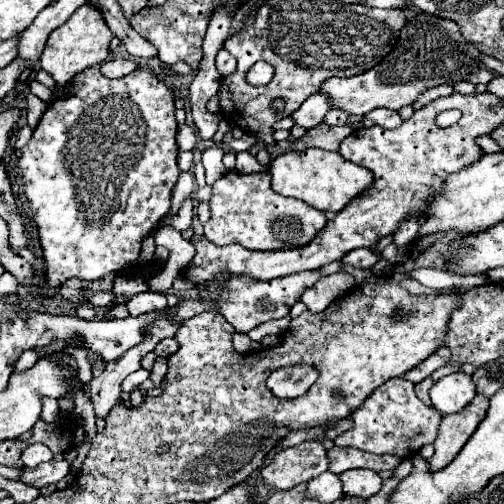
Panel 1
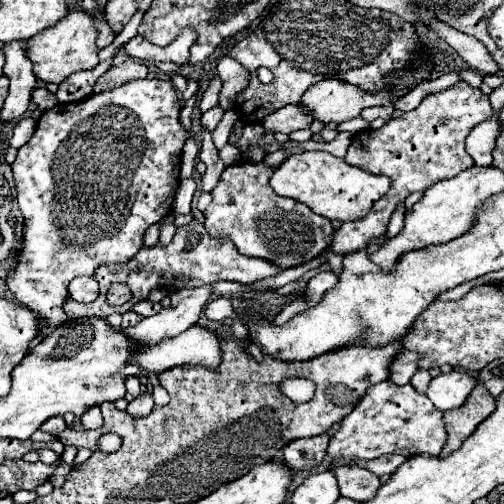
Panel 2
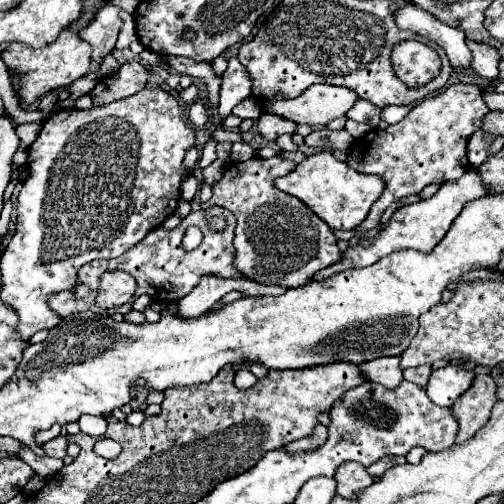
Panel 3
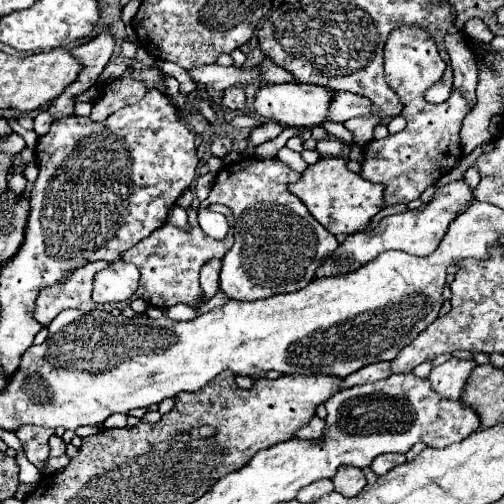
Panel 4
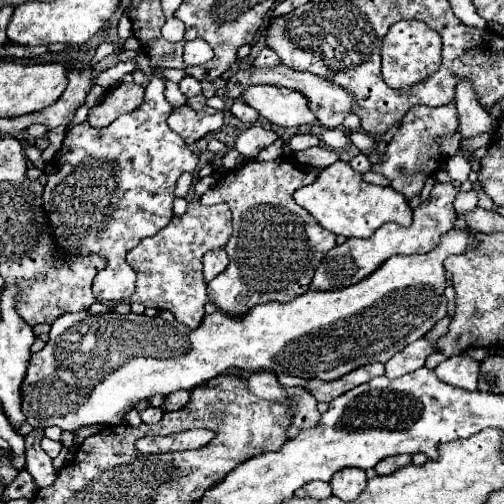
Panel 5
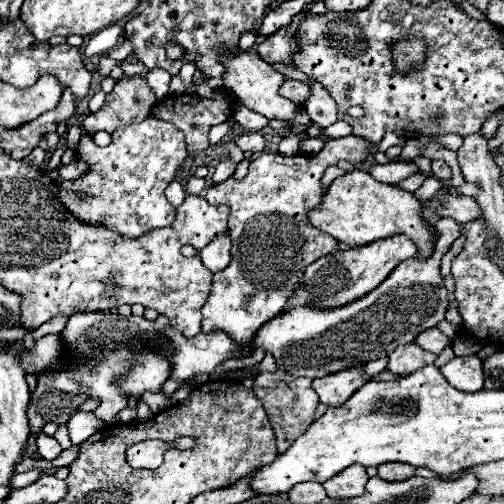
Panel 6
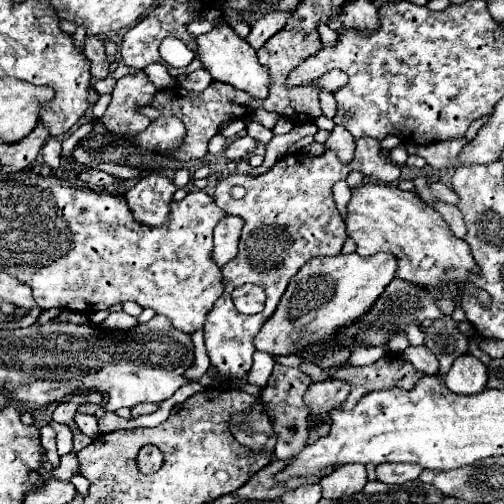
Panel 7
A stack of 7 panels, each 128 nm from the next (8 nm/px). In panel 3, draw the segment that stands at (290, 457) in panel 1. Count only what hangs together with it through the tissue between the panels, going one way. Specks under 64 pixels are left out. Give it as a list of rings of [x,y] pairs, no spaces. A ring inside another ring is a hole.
[[[316,424],[316,430],[306,436],[306,438],[300,438],[300,440],[294,440],[292,444],[286,446],[288,452],[300,452],[300,450],[312,450],[312,448],[318,448],[320,444],[324,444],[324,440],[328,438],[326,434],[326,426],[322,424]]]

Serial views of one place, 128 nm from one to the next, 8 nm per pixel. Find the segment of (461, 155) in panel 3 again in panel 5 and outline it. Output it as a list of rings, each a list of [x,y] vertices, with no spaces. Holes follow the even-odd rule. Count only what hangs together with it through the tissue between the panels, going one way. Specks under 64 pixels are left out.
[[[446,104],[446,106],[438,106],[438,108],[428,108],[428,106],[416,106],[412,108],[398,132],[394,134],[394,140],[386,146],[386,154],[382,156],[382,164],[374,166],[374,172],[384,174],[386,178],[392,180],[392,188],[400,194],[406,196],[406,200],[414,198],[416,194],[420,194],[424,182],[428,176],[434,176],[434,172],[442,166],[442,162],[446,158],[442,158],[436,138],[442,134],[450,134],[458,130],[458,112],[454,104]]]

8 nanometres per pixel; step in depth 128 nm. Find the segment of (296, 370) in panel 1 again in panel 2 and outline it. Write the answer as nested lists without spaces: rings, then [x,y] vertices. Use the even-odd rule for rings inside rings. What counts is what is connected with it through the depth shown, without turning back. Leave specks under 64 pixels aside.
[[[304,378],[286,380],[280,384],[280,388],[292,402],[308,402],[314,396],[314,384]]]

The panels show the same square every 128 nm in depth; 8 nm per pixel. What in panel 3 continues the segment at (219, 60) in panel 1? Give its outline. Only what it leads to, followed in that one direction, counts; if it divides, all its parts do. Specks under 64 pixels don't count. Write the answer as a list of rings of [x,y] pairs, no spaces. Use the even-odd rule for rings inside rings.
[[[238,58],[228,60],[228,68],[222,74],[222,88],[220,88],[220,118],[224,120],[236,104],[240,104],[244,98],[250,96],[250,76],[246,68],[240,64]],[[244,141],[235,142],[232,144],[231,158],[232,162],[244,162],[256,154],[256,150],[253,149],[248,143]]]

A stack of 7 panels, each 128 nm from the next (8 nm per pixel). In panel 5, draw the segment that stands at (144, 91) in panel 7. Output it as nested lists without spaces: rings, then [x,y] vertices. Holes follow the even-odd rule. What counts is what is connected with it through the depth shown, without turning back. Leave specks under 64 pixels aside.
[[[120,82],[112,90],[104,94],[104,100],[90,108],[88,112],[88,124],[92,128],[104,128],[112,124],[120,114],[134,112],[144,102],[144,86],[134,82]]]

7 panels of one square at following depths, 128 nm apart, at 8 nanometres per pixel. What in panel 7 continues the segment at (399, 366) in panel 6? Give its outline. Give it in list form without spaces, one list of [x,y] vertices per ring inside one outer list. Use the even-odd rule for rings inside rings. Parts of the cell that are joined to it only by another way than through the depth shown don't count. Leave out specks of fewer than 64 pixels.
[[[408,346],[402,352],[402,358],[408,360],[410,364],[414,364],[416,370],[424,372],[424,374],[438,374],[439,362],[435,354],[432,354],[428,348],[424,346]]]

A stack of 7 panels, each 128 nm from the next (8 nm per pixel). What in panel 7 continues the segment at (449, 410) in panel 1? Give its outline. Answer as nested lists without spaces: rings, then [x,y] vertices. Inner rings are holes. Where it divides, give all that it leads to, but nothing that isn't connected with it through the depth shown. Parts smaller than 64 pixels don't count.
[[[466,354],[454,360],[450,372],[444,378],[444,384],[450,392],[456,394],[478,394],[486,388],[486,380],[486,366],[478,358]]]

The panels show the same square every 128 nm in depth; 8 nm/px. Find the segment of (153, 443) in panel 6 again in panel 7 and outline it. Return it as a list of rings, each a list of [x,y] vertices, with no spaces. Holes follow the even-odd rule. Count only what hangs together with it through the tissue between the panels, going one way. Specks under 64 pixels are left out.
[[[144,446],[136,456],[136,464],[144,474],[154,474],[156,470],[160,470],[162,460],[162,452],[156,446]]]

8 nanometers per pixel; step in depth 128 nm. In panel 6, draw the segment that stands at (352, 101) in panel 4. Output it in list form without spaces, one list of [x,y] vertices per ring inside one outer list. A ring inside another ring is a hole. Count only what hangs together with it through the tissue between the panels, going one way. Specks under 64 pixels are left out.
[[[312,80],[310,84],[310,98],[306,102],[306,112],[310,120],[320,128],[328,128],[338,120],[336,102],[328,96],[328,90],[322,88],[322,84],[316,80]]]

